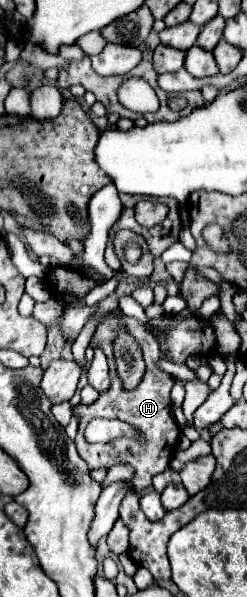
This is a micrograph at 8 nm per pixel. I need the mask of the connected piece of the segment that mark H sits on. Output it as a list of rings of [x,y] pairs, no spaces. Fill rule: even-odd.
[[[118,316],[116,318],[104,318],[100,322],[100,326],[96,328],[96,334],[90,342],[92,348],[100,346],[106,354],[110,366],[109,376],[112,380],[110,384],[110,390],[102,392],[100,398],[96,400],[94,406],[76,406],[74,412],[78,414],[80,418],[80,424],[78,424],[78,436],[76,436],[76,448],[78,448],[78,454],[90,464],[92,470],[96,468],[110,468],[114,464],[120,464],[120,462],[128,462],[134,466],[136,470],[136,476],[132,478],[132,484],[134,484],[134,490],[142,490],[142,488],[148,488],[152,484],[152,478],[160,472],[164,472],[168,468],[168,460],[178,444],[178,438],[180,438],[180,426],[176,424],[174,416],[172,416],[172,402],[170,402],[170,390],[174,386],[174,378],[170,374],[164,374],[162,370],[156,368],[156,360],[160,358],[160,346],[156,342],[156,338],[146,330],[146,326],[134,318],[128,318],[128,316]],[[120,328],[126,328],[128,332],[136,332],[136,342],[142,350],[142,356],[144,356],[144,362],[146,362],[146,372],[144,372],[144,378],[142,382],[138,384],[138,388],[134,390],[124,390],[122,388],[122,380],[116,376],[116,366],[114,359],[114,352],[112,352],[112,342],[116,338],[116,334]],[[92,418],[116,418],[116,420],[122,420],[122,422],[128,422],[130,426],[138,428],[140,432],[140,438],[134,440],[134,446],[130,446],[130,438],[116,438],[112,442],[106,442],[106,444],[88,444],[84,440],[84,428],[86,424],[92,420]]]

